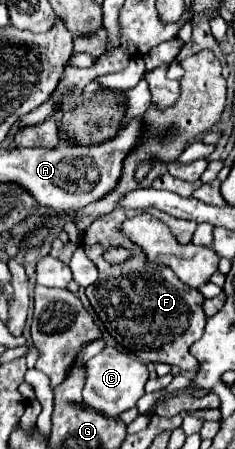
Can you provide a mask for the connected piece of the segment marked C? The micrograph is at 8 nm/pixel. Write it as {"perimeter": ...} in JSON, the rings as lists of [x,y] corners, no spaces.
{"perimeter":[[[106,346],[100,354],[86,362],[86,386],[84,386],[84,402],[90,408],[104,412],[106,416],[120,416],[122,412],[136,406],[136,402],[144,396],[144,384],[148,380],[148,368],[144,362],[130,358],[128,354],[118,352],[112,346]]]}

